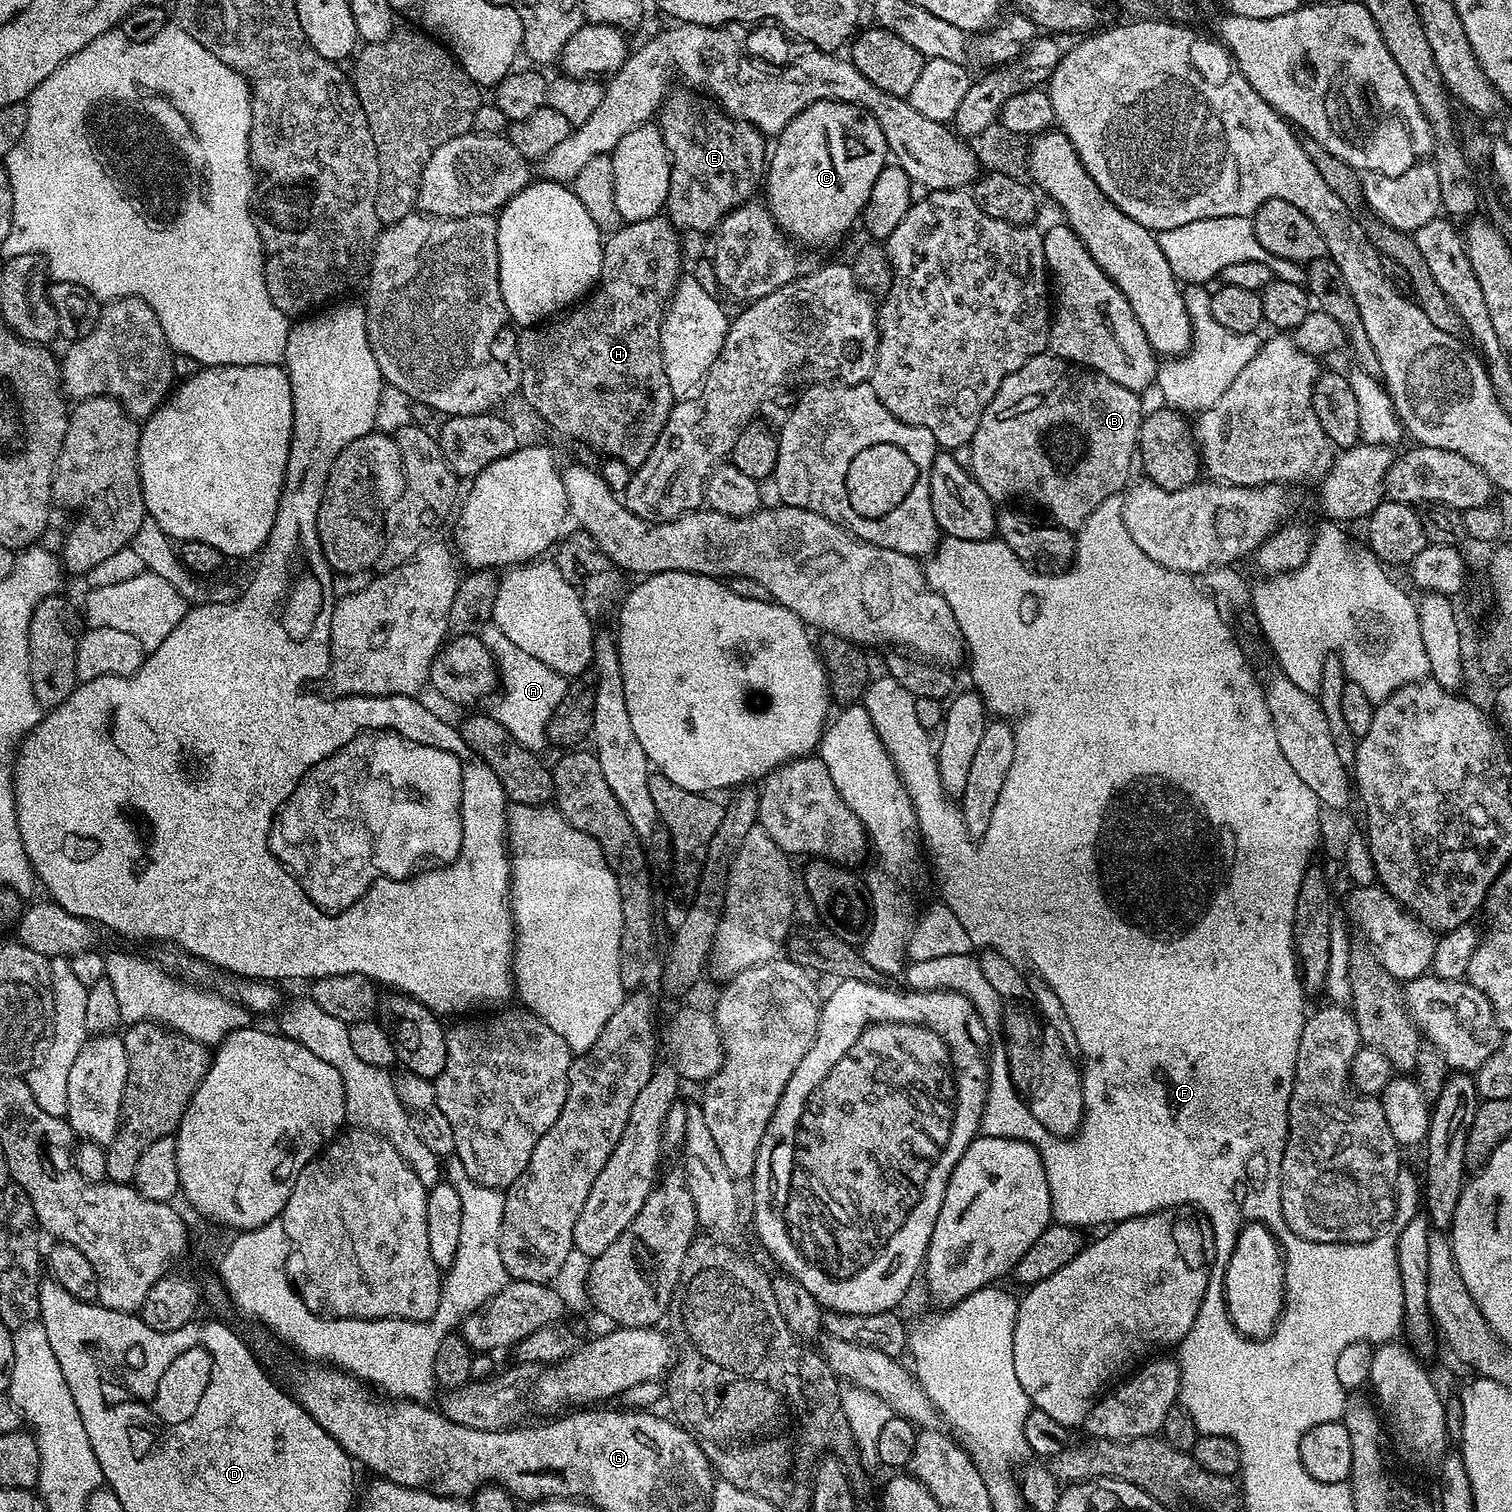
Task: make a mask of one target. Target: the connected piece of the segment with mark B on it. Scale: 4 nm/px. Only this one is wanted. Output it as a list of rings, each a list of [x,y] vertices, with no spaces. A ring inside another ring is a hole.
[[[1055,354],[1032,356],[1021,368],[1014,370],[1014,374],[1010,374],[1004,379],[1002,386],[996,391],[994,398],[988,403],[978,422],[978,430],[970,445],[972,477],[976,479],[978,486],[982,486],[982,490],[986,490],[986,494],[993,502],[1008,500],[1011,496],[1033,496],[1056,519],[1053,521],[1059,527],[1078,530],[1086,522],[1086,518],[1090,518],[1090,514],[1094,514],[1094,510],[1098,510],[1098,506],[1102,506],[1102,502],[1106,498],[1117,495],[1121,491],[1119,488],[1123,489],[1129,483],[1128,475],[1132,472],[1132,464],[1134,468],[1134,457],[1137,455],[1140,443],[1140,421],[1146,415],[1145,409],[1140,409],[1140,399],[1141,397],[1137,393],[1132,392],[1126,386],[1118,386],[1118,382],[1106,378],[1102,373],[1063,360],[1061,356]]]

